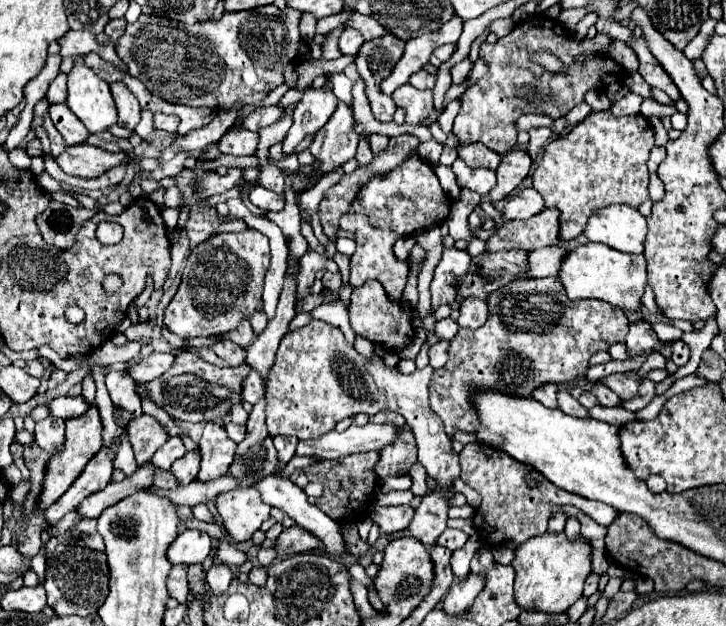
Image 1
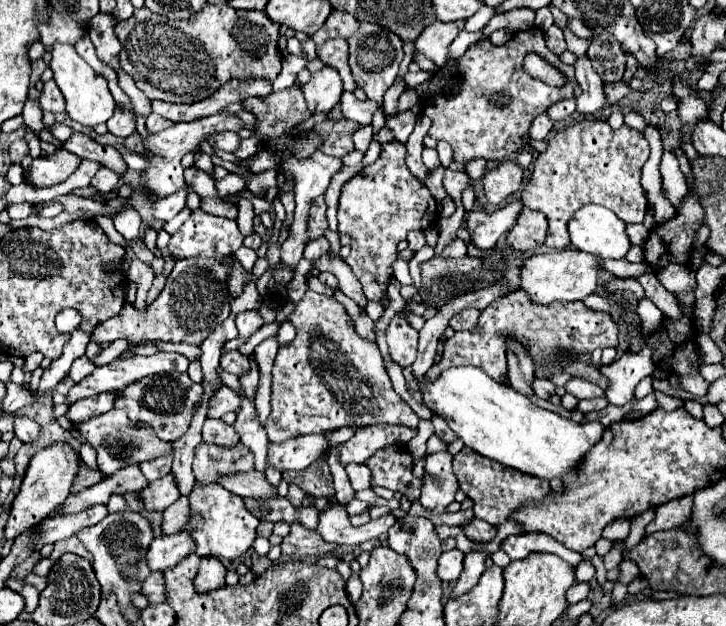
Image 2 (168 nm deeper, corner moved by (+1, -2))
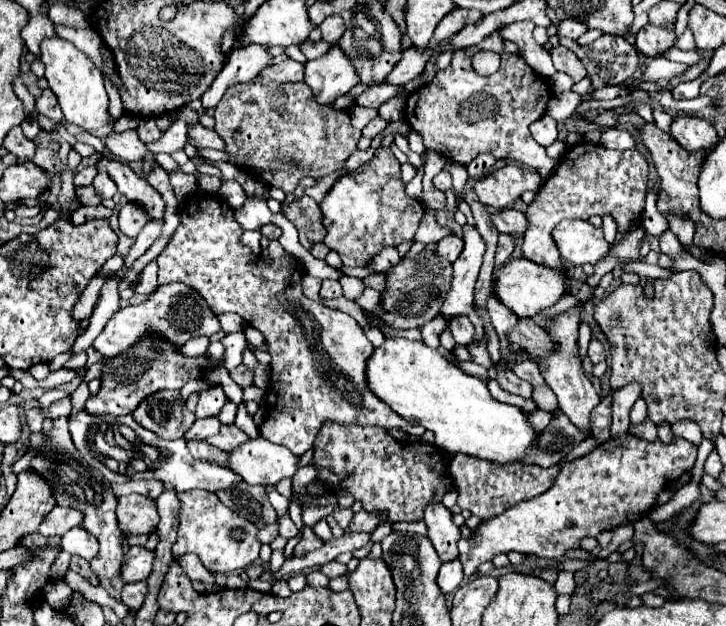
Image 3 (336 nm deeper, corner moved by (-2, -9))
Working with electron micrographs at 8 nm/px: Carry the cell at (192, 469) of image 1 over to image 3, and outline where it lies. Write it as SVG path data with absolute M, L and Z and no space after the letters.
M126 495L118 499L116 507L118 527L126 535L152 533L158 523L156 503L152 499L142 499L142 495Z

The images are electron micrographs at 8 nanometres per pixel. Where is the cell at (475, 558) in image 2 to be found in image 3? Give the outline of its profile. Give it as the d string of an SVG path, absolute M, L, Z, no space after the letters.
M628 433L628 435L620 435L616 439L610 439L602 445L598 445L592 453L588 453L580 459L566 461L560 475L556 477L554 485L546 493L542 493L534 499L528 499L528 501L520 501L490 521L482 521L474 529L474 535L470 539L458 541L460 563L464 565L464 575L472 577L480 563L492 561L494 555L508 553L508 551L518 551L526 557L534 555L534 557L544 557L544 559L564 559L564 553L568 549L580 547L582 537L586 537L586 535L596 537L602 531L614 529L614 527L630 523L630 521L632 523L638 521L644 513L648 513L648 509L652 509L658 493L668 485L668 481L692 471L696 453L698 453L698 447L694 447L692 443L688 443L686 439L680 439L680 437L676 437L672 445L664 445L662 441L650 443L650 441L644 441L644 439Z

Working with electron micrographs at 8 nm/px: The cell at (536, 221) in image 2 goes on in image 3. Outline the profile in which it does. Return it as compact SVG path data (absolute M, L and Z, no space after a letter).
M504 209L504 211L496 211L492 213L492 223L496 227L498 233L524 233L528 229L528 221L526 221L526 215L520 213L520 211L514 211L514 209Z

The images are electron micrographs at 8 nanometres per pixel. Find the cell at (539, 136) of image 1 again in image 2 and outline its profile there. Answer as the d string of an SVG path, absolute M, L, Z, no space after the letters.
M539 114L539 116L533 120L531 128L529 128L529 136L531 136L533 140L545 140L551 128L553 128L553 124L551 124L551 120L547 118L547 114Z

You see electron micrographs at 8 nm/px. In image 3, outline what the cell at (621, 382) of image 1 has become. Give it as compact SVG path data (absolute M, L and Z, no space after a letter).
M522 317L522 321L508 333L508 341L514 343L516 347L528 349L528 353L536 357L546 357L552 351L548 333L530 317Z

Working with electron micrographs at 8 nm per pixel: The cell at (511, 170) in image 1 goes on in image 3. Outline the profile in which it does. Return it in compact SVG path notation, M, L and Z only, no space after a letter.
M506 165L488 177L476 181L474 191L480 203L492 209L506 209L510 207L524 191L538 191L542 187L540 175L532 173L530 169L522 169L518 165Z

